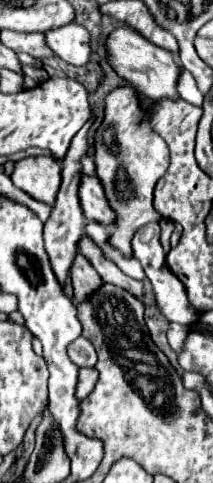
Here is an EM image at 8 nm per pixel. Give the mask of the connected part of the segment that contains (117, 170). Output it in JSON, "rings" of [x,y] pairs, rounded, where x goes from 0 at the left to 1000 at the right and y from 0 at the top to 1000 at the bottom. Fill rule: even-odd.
{"rings":[[[563,176],[488,201],[488,246],[441,280],[441,337],[498,412],[526,437],[545,437],[545,462],[516,470],[507,503],[610,536],[629,478],[756,451],[714,429],[714,395],[798,337],[770,288],[695,259],[695,238],[667,230],[657,205],[610,176]]]}

